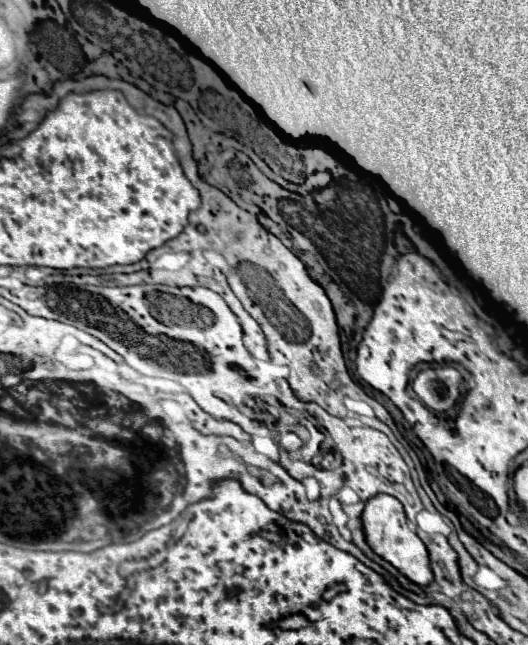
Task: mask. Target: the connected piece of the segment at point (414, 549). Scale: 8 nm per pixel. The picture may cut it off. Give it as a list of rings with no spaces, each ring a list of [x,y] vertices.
[[[378,494],[366,502],[366,508],[362,512],[362,530],[366,536],[368,546],[386,562],[390,562],[396,570],[400,570],[408,580],[412,580],[418,586],[428,586],[432,582],[432,572],[430,572],[430,560],[426,556],[426,546],[422,540],[408,528],[408,520],[404,514],[402,504],[394,500],[394,496],[388,494]]]

